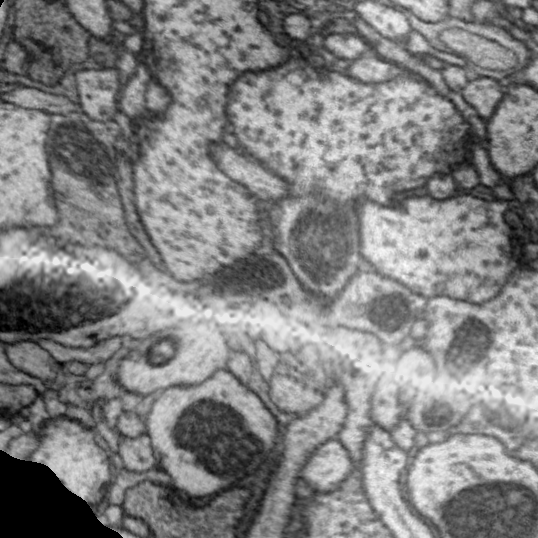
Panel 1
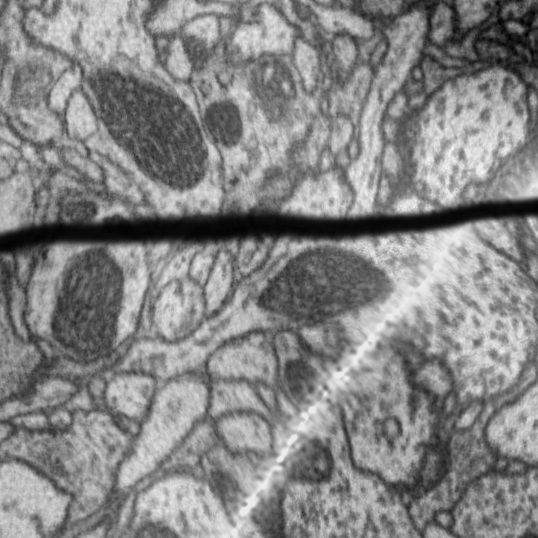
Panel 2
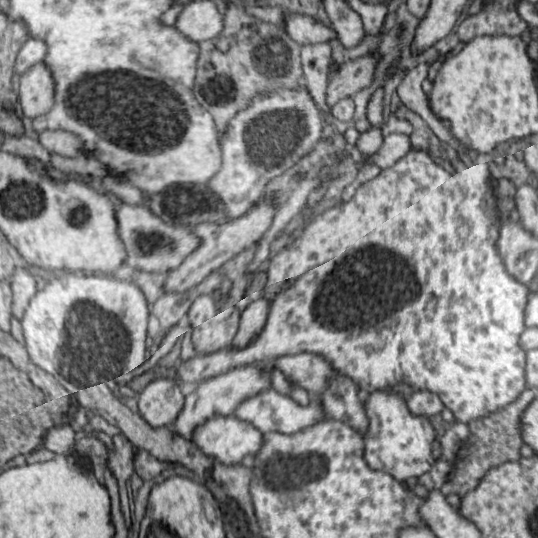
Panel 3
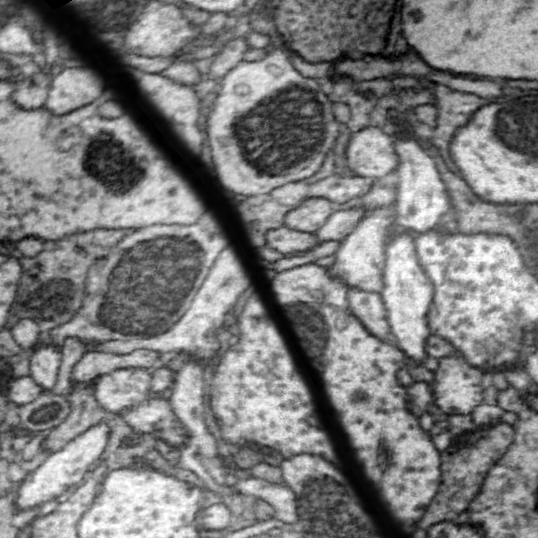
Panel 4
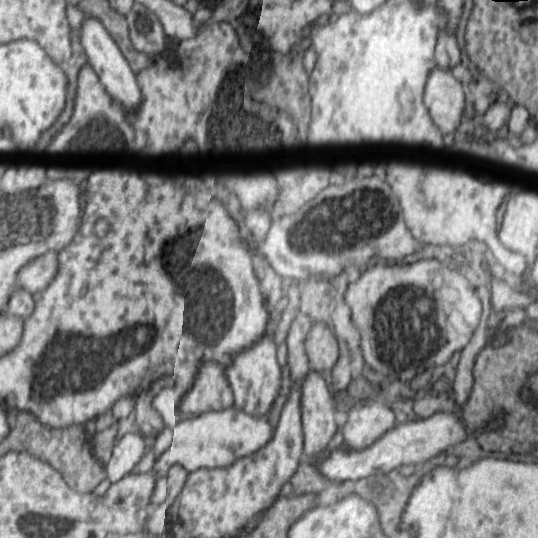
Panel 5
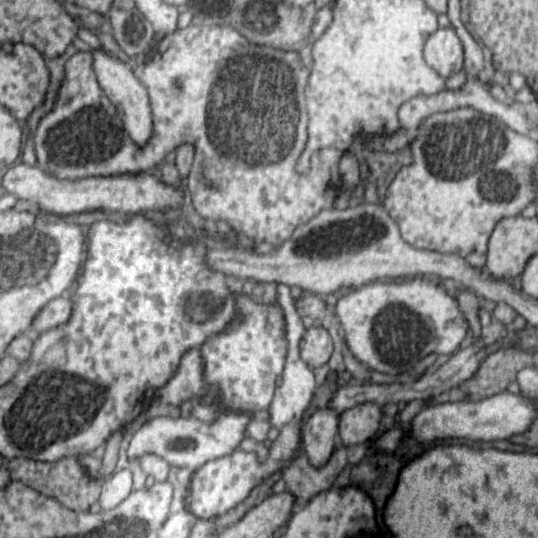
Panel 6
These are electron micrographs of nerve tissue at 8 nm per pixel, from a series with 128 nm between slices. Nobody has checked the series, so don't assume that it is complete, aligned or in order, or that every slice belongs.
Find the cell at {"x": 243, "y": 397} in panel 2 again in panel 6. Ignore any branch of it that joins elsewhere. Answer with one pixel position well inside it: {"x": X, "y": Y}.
{"x": 186, "y": 442}

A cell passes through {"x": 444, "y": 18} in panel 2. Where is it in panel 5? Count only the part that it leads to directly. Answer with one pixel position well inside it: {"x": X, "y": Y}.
{"x": 121, "y": 2}

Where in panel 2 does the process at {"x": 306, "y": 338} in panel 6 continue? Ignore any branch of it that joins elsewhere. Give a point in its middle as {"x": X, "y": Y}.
{"x": 177, "y": 310}

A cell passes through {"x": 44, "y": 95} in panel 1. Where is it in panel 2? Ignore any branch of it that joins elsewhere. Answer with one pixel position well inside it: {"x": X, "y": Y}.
{"x": 307, "y": 59}

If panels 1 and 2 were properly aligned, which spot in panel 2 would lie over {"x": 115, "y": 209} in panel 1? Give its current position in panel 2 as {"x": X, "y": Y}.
{"x": 253, "y": 154}

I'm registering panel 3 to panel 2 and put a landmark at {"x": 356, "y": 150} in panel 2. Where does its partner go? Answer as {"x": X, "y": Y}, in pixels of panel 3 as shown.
{"x": 357, "y": 116}

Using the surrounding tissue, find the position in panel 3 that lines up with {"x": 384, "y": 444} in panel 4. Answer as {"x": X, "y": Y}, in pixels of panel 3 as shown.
{"x": 450, "y": 380}

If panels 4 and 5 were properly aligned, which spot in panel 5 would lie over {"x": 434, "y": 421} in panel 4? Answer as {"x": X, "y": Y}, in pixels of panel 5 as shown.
{"x": 113, "y": 414}

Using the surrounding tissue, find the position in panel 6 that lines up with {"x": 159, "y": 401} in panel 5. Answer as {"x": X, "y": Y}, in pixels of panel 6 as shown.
{"x": 155, "y": 429}

